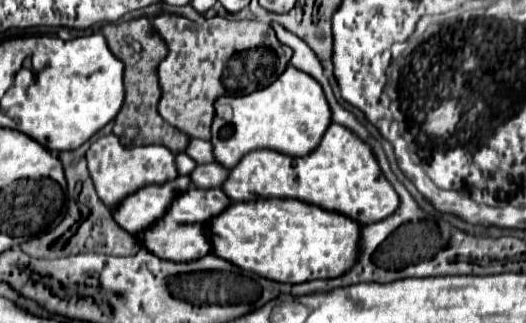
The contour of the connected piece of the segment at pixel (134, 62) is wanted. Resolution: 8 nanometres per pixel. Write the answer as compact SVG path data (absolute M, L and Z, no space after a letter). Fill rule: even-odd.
M140 17L140 19L130 19L122 23L108 23L102 29L110 51L122 59L126 65L124 71L124 87L126 87L126 101L122 111L118 113L114 121L114 135L122 139L122 133L128 125L136 125L140 129L140 135L136 137L134 145L166 145L172 153L182 153L186 151L190 137L176 127L170 127L158 113L158 101L162 97L160 91L160 81L158 81L158 65L160 61L168 55L168 47L160 33L154 29L150 17Z

